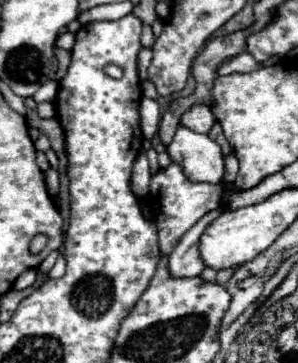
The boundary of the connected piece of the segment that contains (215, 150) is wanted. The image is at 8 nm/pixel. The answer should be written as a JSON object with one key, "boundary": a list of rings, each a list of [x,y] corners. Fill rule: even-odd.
{"boundary":[[[178,127],[174,141],[168,145],[172,161],[180,163],[186,177],[194,183],[218,183],[224,175],[224,157],[220,145],[208,135]]]}

